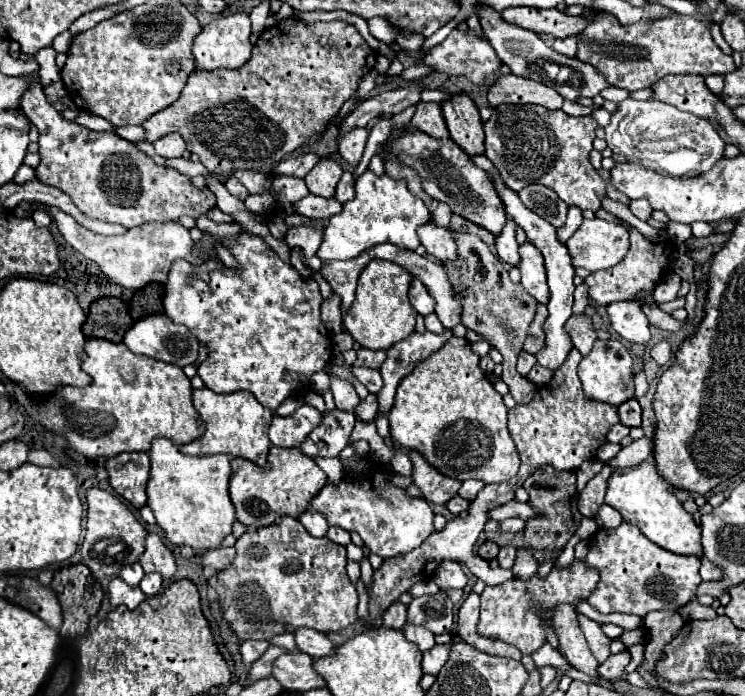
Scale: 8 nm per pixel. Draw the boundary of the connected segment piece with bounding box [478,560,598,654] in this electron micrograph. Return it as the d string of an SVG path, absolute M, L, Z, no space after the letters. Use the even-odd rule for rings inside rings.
M574 560L572 568L552 570L546 578L538 578L534 574L534 578L528 582L528 586L518 578L512 578L500 586L486 586L480 596L482 604L480 604L478 634L512 644L522 654L532 654L546 642L546 634L534 612L536 606L540 610L548 610L548 614L550 614L550 610L556 604L562 604L562 602L574 604L578 598L588 598L588 594L592 592L596 582L598 582L598 570L586 568L580 560Z

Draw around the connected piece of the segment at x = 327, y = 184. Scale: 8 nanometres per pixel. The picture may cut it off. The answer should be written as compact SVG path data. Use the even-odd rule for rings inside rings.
M322 158L304 178L308 190L316 196L324 196L324 198L330 198L334 196L334 190L336 190L336 184L342 176L342 168L338 162L334 160L326 160Z

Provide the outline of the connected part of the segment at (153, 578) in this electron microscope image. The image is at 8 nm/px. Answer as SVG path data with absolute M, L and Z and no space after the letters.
M146 574L142 578L142 584L140 584L140 590L146 594L146 596L156 596L162 588L162 578L158 574Z

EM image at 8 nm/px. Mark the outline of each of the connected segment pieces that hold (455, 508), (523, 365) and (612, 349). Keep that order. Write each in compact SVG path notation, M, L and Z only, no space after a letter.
M454 496L454 498L448 500L448 504L446 504L446 508L450 510L450 514L454 514L454 516L458 516L458 514L464 512L464 510L468 510L468 506L470 506L470 502L468 502L468 500L462 500L460 496Z
M520 352L520 356L518 356L518 366L516 366L516 368L518 368L518 372L520 372L522 376L526 376L534 364L536 364L536 358L534 358L532 354Z
M614 338L596 340L590 354L586 354L578 366L578 378L582 382L584 394L590 400L606 402L612 406L620 406L622 402L634 398L634 372L632 372L632 354L624 344Z

